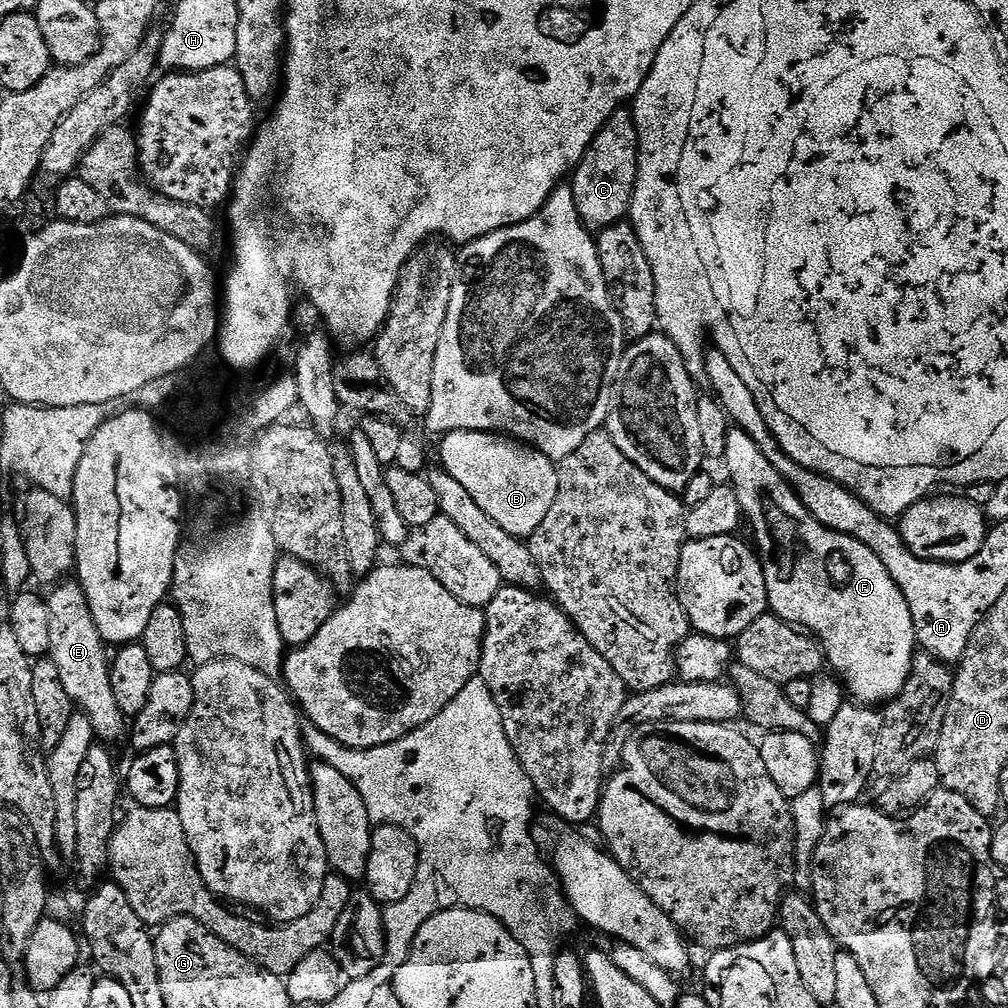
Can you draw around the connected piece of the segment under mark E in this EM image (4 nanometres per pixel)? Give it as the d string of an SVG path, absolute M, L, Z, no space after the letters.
M61 582L51 589L52 597L47 597L50 626L50 659L58 666L58 674L62 677L62 686L66 686L66 694L70 694L73 705L85 712L96 731L96 739L100 742L112 742L126 732L126 717L118 710L118 702L114 698L114 686L110 686L110 652L103 638L98 634L98 626L94 626L94 614L90 614L90 606L83 588L79 583Z

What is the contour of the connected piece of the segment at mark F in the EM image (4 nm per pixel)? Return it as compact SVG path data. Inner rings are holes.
M733 427L731 431L729 431L728 437L726 438L726 454L724 455L722 464L723 467L728 467L728 476L732 479L729 481L731 487L735 488L738 494L738 502L744 511L744 520L746 521L747 527L749 524L749 526L752 527L753 534L756 535L757 545L755 544L755 547L758 549L760 563L764 565L769 609L771 609L775 615L779 616L781 620L801 630L807 630L819 640L831 671L842 681L847 695L851 697L853 701L869 706L884 706L895 700L896 696L899 695L910 678L912 660L916 657L918 645L916 643L914 622L910 618L910 606L906 602L902 590L898 590L894 578L890 578L886 566L882 566L878 554L874 554L874 550L870 550L862 542L858 542L854 539L853 536L836 532L833 528L828 528L822 522L818 522L818 518L814 518L810 514L810 510L796 497L796 491L788 485L786 478L782 478L782 474L778 474L778 470L774 470L770 458L766 458L766 454L762 454L762 450L754 442L754 438L750 438L750 434L746 434L740 428Z

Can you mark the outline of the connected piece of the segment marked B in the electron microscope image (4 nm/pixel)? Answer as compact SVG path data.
M449 432L440 444L440 460L445 472L458 478L470 498L506 530L506 534L514 534L521 538L531 538L534 530L542 526L542 518L550 514L550 506L554 506L554 498L558 498L557 465L546 454L521 441L511 439L495 432Z

